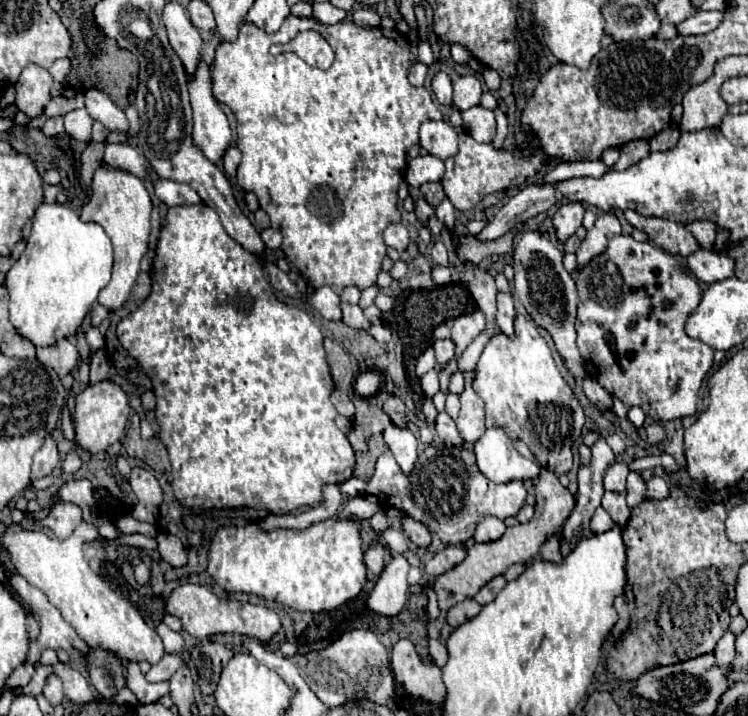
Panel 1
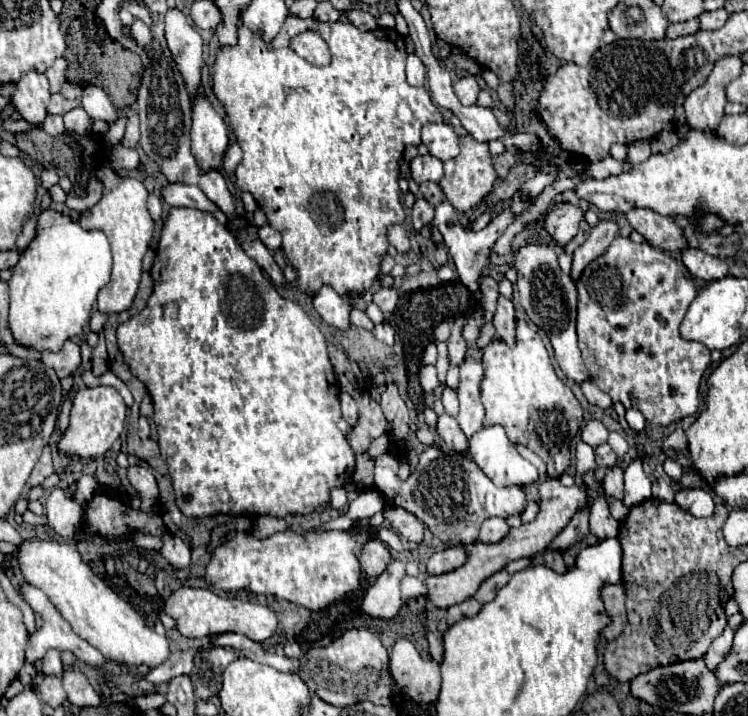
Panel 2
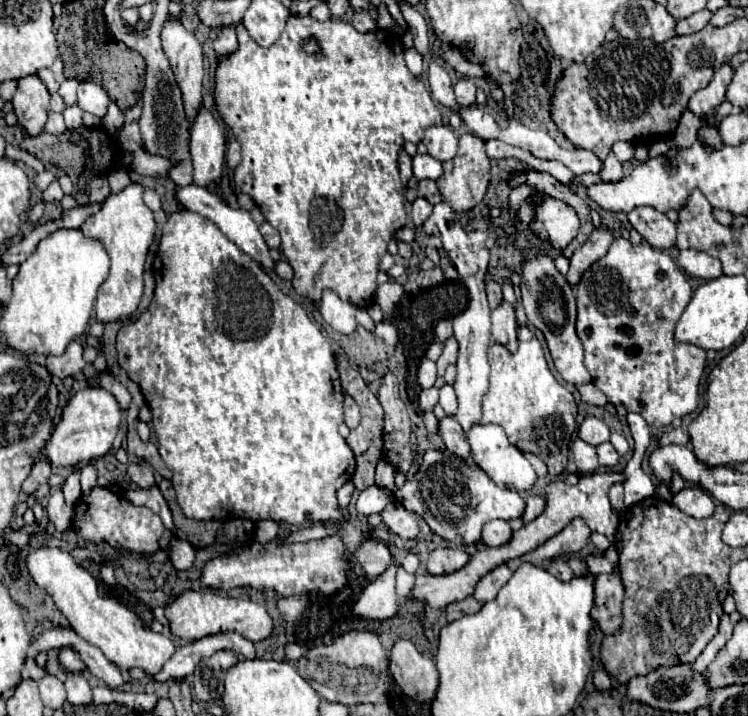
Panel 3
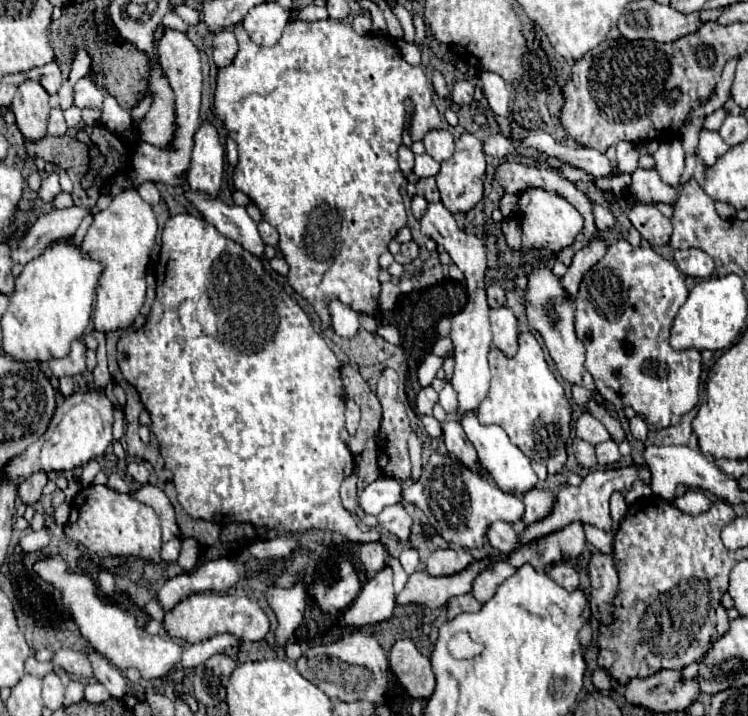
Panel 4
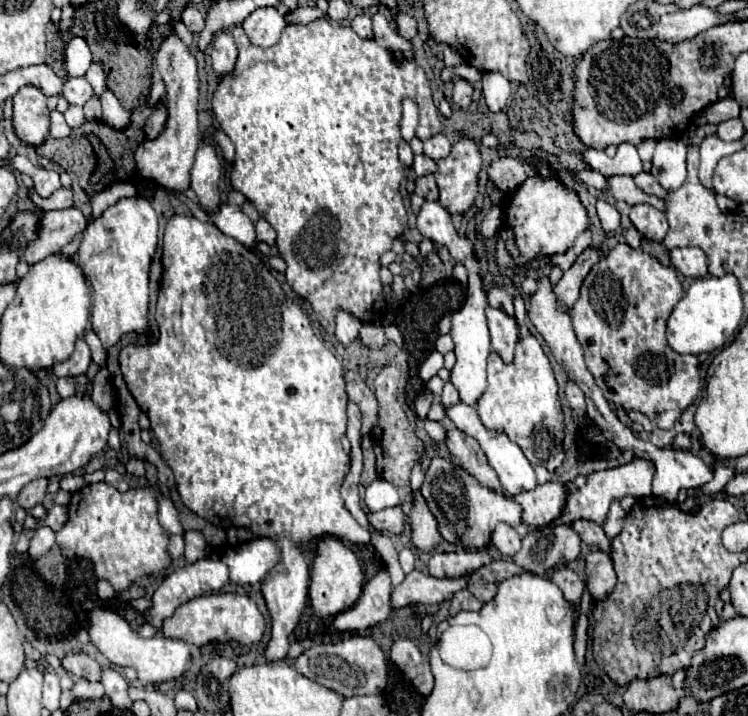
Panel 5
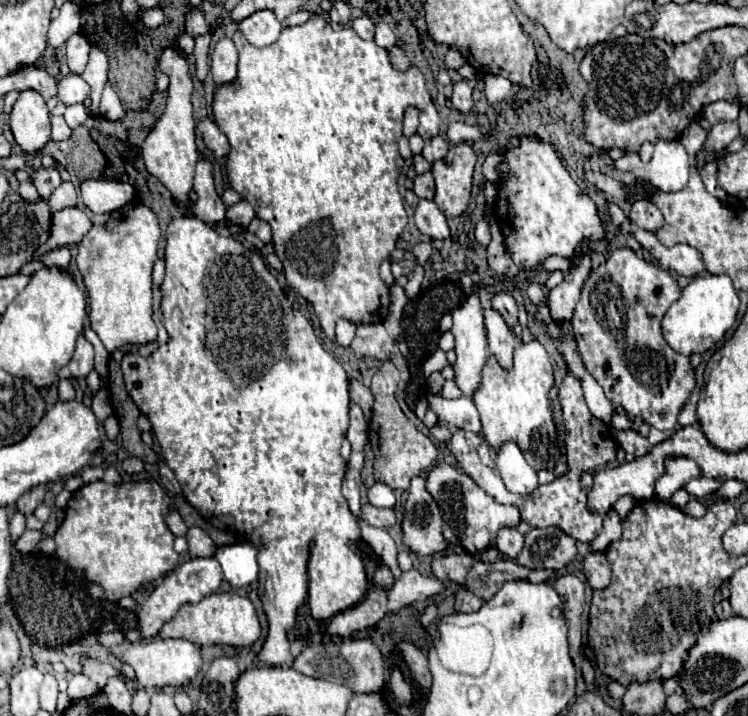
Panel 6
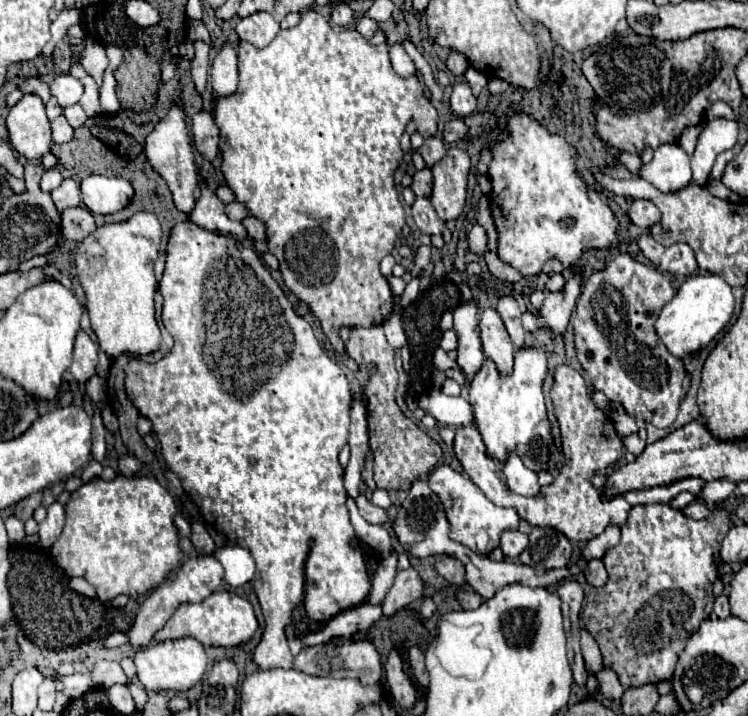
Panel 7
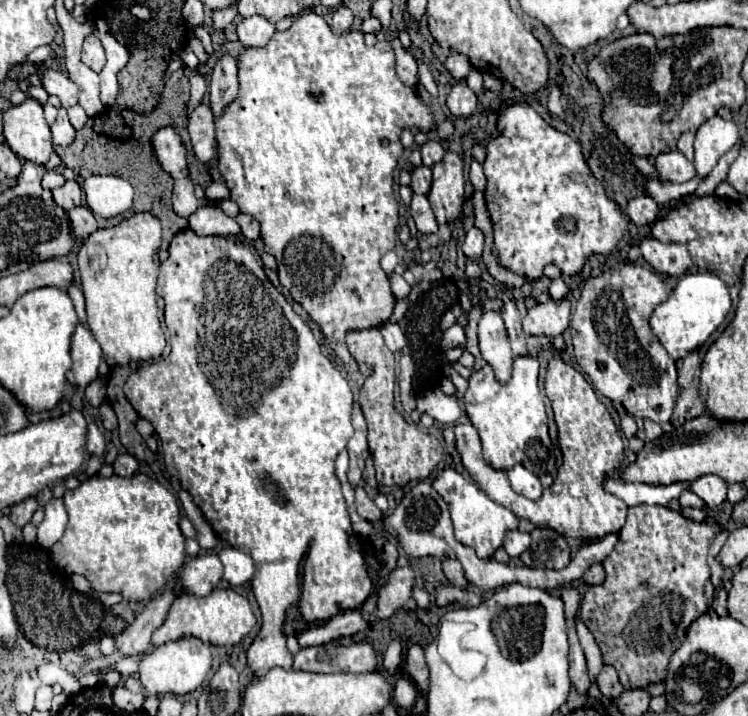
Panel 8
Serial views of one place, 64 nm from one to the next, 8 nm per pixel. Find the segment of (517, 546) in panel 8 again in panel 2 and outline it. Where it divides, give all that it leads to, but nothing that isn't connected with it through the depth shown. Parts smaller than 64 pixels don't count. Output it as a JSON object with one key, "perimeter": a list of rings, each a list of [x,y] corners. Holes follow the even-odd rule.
{"perimeter":[[[488,518],[482,522],[480,526],[480,536],[478,540],[480,542],[486,542],[486,544],[494,544],[494,542],[500,542],[506,534],[508,534],[508,524],[504,522],[504,518]]]}

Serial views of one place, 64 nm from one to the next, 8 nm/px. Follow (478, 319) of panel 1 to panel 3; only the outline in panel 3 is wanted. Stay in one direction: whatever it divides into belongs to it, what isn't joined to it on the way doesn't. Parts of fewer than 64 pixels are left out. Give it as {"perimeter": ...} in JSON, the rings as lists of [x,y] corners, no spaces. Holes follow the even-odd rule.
{"perimeter":[[[452,336],[450,340],[444,342],[444,352],[438,358],[438,362],[436,362],[438,364],[438,376],[444,374],[448,364],[456,364],[456,360],[458,360],[458,340]]]}

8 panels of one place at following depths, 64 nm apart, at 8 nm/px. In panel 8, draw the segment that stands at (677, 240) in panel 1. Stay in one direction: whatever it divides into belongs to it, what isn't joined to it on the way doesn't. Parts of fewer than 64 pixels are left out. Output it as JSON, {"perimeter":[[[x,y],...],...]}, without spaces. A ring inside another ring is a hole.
{"perimeter":[[[638,196],[628,202],[626,214],[636,226],[650,226],[658,220],[658,204],[650,196]]]}

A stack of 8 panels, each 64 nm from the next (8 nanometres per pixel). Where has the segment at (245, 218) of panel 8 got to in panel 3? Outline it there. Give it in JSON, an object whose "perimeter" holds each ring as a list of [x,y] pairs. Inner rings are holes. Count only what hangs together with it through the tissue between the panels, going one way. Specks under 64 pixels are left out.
{"perimeter":[[[268,222],[260,224],[260,234],[264,236],[268,248],[280,248],[280,234],[276,228],[272,228]]]}

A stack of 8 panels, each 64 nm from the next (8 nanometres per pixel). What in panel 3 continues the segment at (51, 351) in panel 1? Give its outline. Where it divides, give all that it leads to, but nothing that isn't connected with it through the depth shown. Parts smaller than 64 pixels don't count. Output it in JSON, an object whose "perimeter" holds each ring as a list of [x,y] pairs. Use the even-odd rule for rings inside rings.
{"perimeter":[[[70,342],[66,352],[62,356],[46,356],[46,368],[58,376],[60,380],[66,376],[74,376],[82,372],[84,368],[84,358],[82,358],[82,344],[80,342]]]}

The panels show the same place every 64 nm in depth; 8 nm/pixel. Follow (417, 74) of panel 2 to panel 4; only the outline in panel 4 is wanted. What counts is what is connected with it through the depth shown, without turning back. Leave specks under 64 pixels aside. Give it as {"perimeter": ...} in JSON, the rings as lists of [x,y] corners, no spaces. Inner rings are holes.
{"perimeter":[[[398,40],[396,44],[400,44],[400,54],[404,56],[404,60],[412,66],[420,66],[420,50],[416,44],[406,44],[404,40]]]}

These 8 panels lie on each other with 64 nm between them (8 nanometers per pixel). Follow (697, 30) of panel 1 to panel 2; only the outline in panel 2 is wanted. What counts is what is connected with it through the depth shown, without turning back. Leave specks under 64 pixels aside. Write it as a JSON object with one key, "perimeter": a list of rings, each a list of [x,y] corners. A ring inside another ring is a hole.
{"perimeter":[[[724,8],[714,10],[714,12],[702,12],[698,16],[700,30],[716,30],[716,28],[722,28],[724,22],[726,22],[726,18],[728,18],[728,12]]]}

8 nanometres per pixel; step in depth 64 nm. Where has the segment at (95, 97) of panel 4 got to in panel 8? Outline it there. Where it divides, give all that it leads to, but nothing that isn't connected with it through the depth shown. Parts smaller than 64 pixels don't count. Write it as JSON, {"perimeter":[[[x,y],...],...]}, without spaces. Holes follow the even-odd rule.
{"perimeter":[[[46,70],[44,78],[42,78],[42,84],[44,84],[48,94],[54,94],[54,96],[60,98],[64,108],[70,108],[70,106],[78,104],[80,90],[66,74],[56,72],[56,70]]]}

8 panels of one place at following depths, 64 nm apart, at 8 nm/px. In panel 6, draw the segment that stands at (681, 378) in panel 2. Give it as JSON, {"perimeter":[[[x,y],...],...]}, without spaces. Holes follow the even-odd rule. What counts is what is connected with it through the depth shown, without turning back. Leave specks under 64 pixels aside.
{"perimeter":[[[618,248],[610,254],[610,258],[604,264],[600,264],[596,270],[590,272],[588,280],[582,286],[582,298],[576,304],[570,320],[580,356],[588,372],[604,388],[606,398],[612,402],[620,402],[622,408],[628,412],[628,416],[638,416],[658,430],[674,428],[680,410],[684,408],[692,390],[696,388],[696,374],[690,364],[690,358],[674,352],[662,336],[662,318],[678,298],[680,298],[680,288],[672,272],[660,270],[658,266],[646,262],[644,258],[638,258],[636,252],[630,248]],[[608,316],[612,316],[614,324],[608,324],[608,320],[604,320]],[[616,316],[626,316],[628,318],[626,324],[616,328],[618,326],[616,320],[620,320]],[[618,336],[624,336],[626,346],[622,344],[622,340],[618,340]]]}

